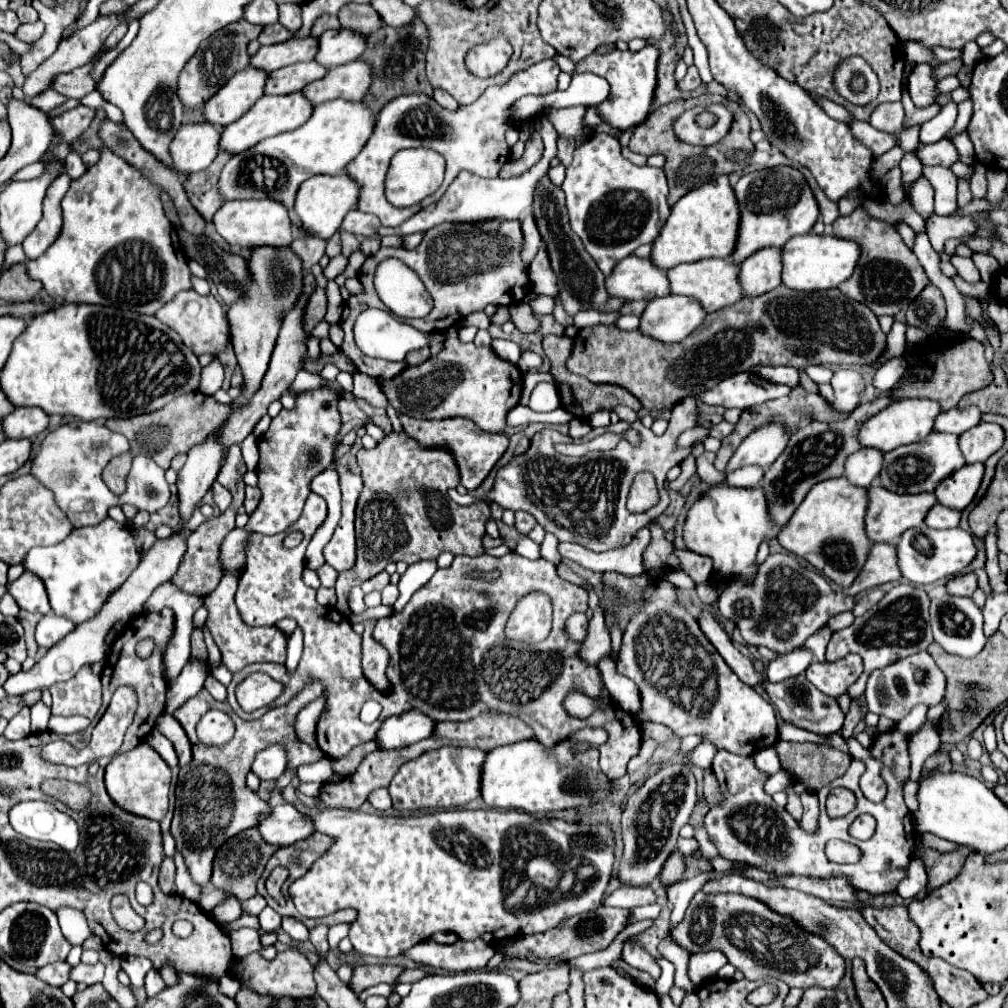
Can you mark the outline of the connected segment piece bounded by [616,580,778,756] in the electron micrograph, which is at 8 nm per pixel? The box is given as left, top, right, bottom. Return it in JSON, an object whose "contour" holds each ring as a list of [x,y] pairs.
{"contour":[[[652,582],[648,592],[644,594],[644,606],[640,612],[630,620],[622,648],[618,652],[616,670],[630,678],[642,696],[642,706],[636,714],[640,724],[644,722],[662,722],[678,738],[686,738],[686,734],[700,736],[702,742],[710,742],[716,748],[724,748],[732,754],[752,756],[762,748],[774,746],[778,742],[778,726],[774,708],[768,700],[764,700],[752,686],[744,684],[722,660],[722,656],[712,648],[706,636],[700,632],[700,626],[692,614],[688,614],[682,606],[676,604],[674,586],[668,582]]]}

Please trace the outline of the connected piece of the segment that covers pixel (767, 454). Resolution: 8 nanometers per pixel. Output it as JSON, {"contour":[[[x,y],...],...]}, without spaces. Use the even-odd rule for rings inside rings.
{"contour":[[[780,424],[762,426],[756,432],[752,432],[748,440],[740,444],[738,452],[728,462],[724,474],[730,474],[744,466],[760,466],[766,470],[780,456],[786,444],[788,444],[788,434]]]}

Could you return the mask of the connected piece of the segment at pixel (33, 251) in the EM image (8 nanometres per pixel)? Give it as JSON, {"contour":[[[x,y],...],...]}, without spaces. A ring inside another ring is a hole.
{"contour":[[[62,172],[48,188],[46,198],[44,198],[44,214],[40,218],[40,222],[36,224],[36,228],[26,236],[26,240],[22,242],[22,248],[26,252],[26,256],[38,258],[40,254],[46,252],[46,248],[56,240],[56,236],[60,234],[60,226],[62,226],[62,210],[60,210],[60,200],[66,194],[70,186],[70,176],[66,172]]]}

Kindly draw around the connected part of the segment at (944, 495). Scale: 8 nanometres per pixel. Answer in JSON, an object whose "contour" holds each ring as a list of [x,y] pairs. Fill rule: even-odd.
{"contour":[[[980,462],[964,464],[964,468],[956,470],[952,476],[942,480],[936,486],[934,494],[940,504],[944,504],[948,508],[964,510],[972,502],[978,486],[982,482],[982,476],[984,476],[984,464],[980,464]]]}

